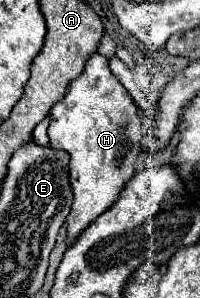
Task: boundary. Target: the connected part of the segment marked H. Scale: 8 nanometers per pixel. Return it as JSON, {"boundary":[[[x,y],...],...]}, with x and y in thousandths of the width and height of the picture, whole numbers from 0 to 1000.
{"boundary":[[[500,178],[450,185],[420,245],[350,279],[340,312],[260,359],[250,386],[250,487],[350,507],[350,614],[370,628],[370,695],[350,708],[330,802],[350,829],[490,721],[590,674],[610,634],[670,587],[710,507],[710,419],[660,326],[560,252],[540,198]]]}

